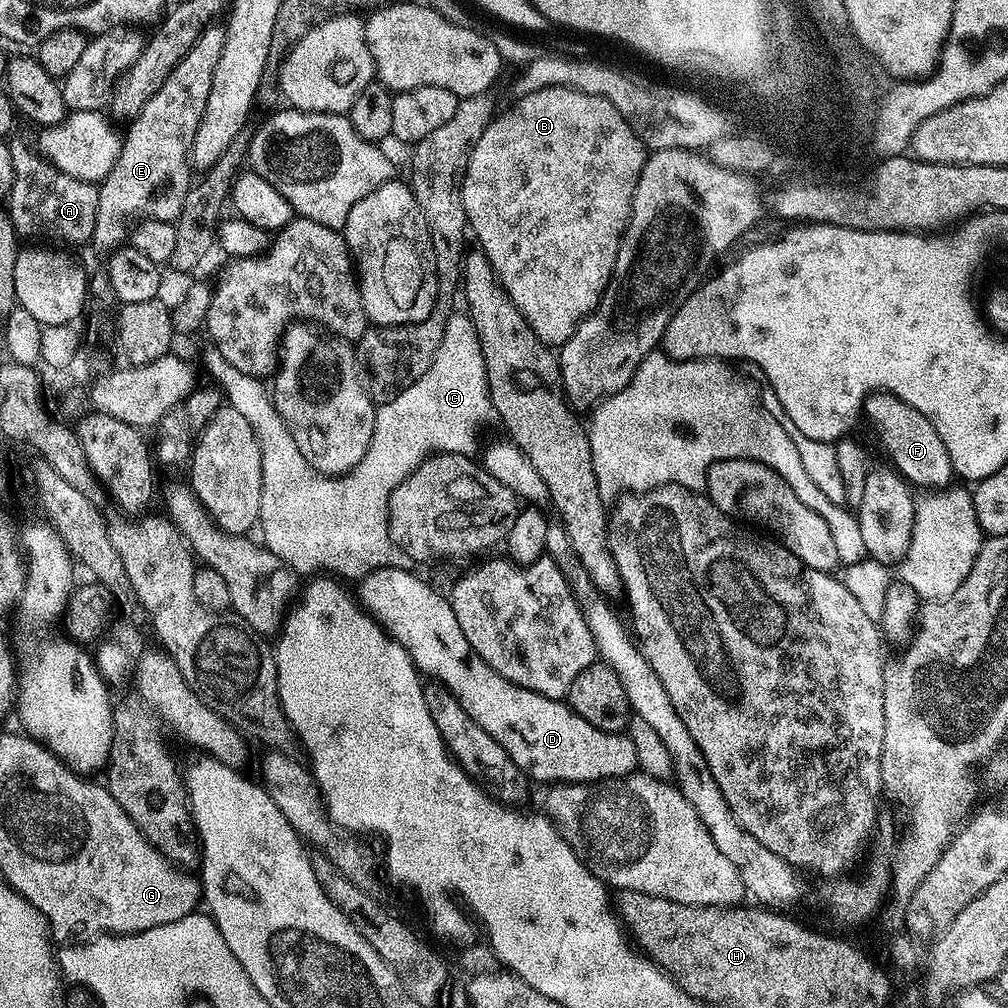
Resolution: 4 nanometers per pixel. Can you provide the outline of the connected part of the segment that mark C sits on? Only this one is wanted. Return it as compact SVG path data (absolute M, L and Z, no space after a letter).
M453 311L445 322L442 342L434 354L430 370L426 370L422 378L418 378L392 399L377 407L374 434L370 438L370 446L362 462L358 462L358 466L351 472L335 478L317 474L306 462L306 458L302 458L261 377L242 374L242 370L230 366L230 362L222 358L222 350L218 350L218 346L210 342L204 342L201 346L200 360L204 363L205 370L221 384L216 383L226 397L227 407L238 410L238 414L246 418L254 438L258 440L262 464L258 528L259 531L264 531L264 547L280 557L281 565L287 566L297 574L316 574L319 573L316 572L319 568L325 568L328 571L325 573L335 574L340 578L363 578L379 568L395 568L405 563L404 552L392 544L387 523L382 522L382 514L388 510L390 494L405 478L414 474L414 470L418 470L421 462L429 456L453 452L475 457L482 448L480 431L494 420L492 400L488 396L488 371L484 365L482 342L478 338L476 323L472 321L471 315L461 312Z

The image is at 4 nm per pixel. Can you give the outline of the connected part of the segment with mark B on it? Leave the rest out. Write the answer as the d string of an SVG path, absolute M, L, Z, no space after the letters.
M551 87L530 92L519 97L515 102L517 104L509 112L501 111L488 123L486 130L482 130L482 138L478 138L470 154L470 162L464 175L462 202L468 215L471 235L476 235L476 240L480 243L477 244L479 251L483 252L484 257L490 262L496 279L500 281L500 285L506 290L514 306L526 318L530 330L534 330L534 334L542 343L559 346L565 344L574 334L574 330L578 330L581 322L600 305L602 294L612 277L614 262L618 258L620 240L628 228L628 219L632 213L632 195L636 189L640 171L644 168L646 147L622 114L605 96L582 93L574 88Z

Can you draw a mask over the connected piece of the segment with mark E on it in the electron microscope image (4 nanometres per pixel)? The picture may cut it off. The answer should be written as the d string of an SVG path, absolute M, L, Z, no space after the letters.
M209 26L190 46L186 58L174 66L172 73L162 82L158 94L142 106L142 110L127 125L128 133L122 136L120 153L114 162L112 169L99 181L98 210L94 222L94 234L91 238L93 245L100 248L113 249L125 239L124 219L127 216L135 218L147 218L149 220L166 220L175 222L180 218L182 202L186 202L186 194L190 187L188 172L190 173L190 157L194 134L198 130L198 122L202 122L202 110L206 110L206 98L210 98L210 82L214 82L214 66L218 66L218 58L222 58L222 46L224 45L224 28Z

